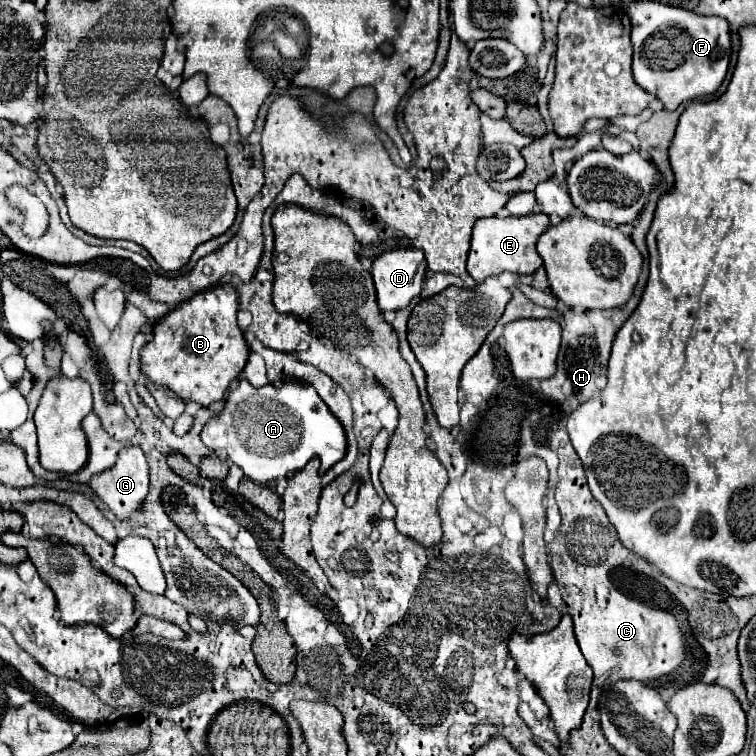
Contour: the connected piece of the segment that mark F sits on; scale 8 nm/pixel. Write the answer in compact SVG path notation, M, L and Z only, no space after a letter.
M631 2L627 4L627 14L633 24L631 40L633 40L633 78L645 90L655 94L667 110L675 110L685 100L701 98L715 94L721 86L729 58L731 58L731 36L729 24L715 16L699 16L695 12L687 12L683 8L665 6L659 2Z

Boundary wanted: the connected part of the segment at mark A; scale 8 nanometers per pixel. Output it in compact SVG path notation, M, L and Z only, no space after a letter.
M245 378L239 380L229 392L223 412L205 424L201 440L207 448L223 452L257 484L267 484L299 472L311 458L321 460L321 474L325 474L347 454L343 424L319 398L315 388L297 380L283 380L261 388L251 386Z

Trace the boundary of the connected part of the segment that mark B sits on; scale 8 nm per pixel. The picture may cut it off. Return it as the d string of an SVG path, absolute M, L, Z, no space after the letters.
M231 284L205 288L183 300L175 310L157 320L153 340L141 348L141 372L153 382L169 388L185 402L209 406L223 400L229 384L241 374L249 358L243 332L237 326L237 292Z

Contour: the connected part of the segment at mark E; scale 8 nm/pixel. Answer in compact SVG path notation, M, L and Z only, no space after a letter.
M529 214L521 218L493 216L493 218L477 220L471 236L467 272L475 278L475 282L483 282L485 278L497 276L501 272L533 274L541 266L541 256L535 250L535 242L547 230L547 226L549 226L547 214Z

